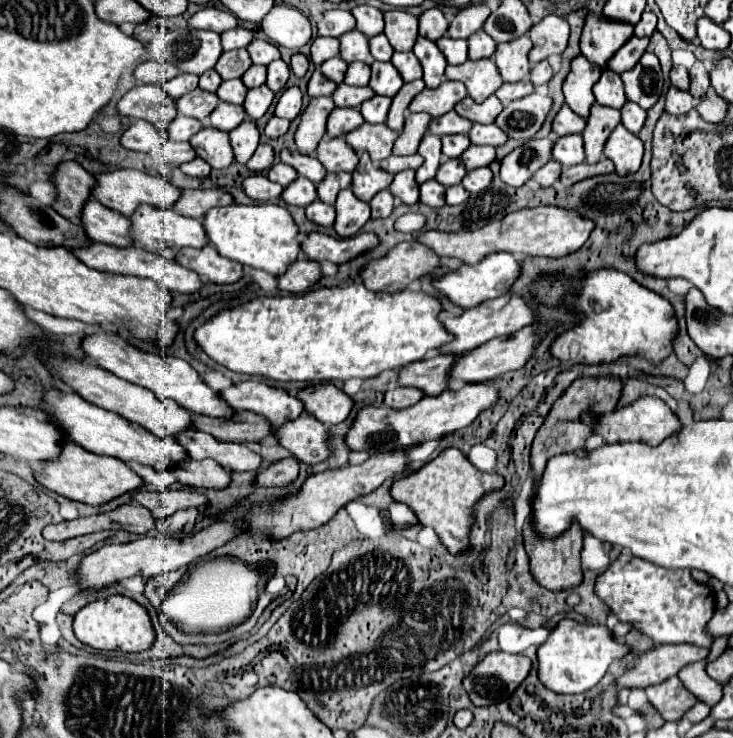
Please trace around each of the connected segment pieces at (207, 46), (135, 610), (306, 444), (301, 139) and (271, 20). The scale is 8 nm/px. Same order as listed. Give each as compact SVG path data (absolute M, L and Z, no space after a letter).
M180 30L178 38L170 44L168 62L180 68L180 72L202 74L212 70L222 54L220 34L208 30Z
M114 594L86 604L74 616L74 634L78 636L78 640L82 640L84 644L96 650L122 650L122 652L148 650L156 638L148 610L130 596L122 596L122 594Z
M306 412L288 424L276 426L274 436L282 448L306 464L322 462L330 454L326 444L328 428L312 416L306 416Z
M330 96L312 98L306 110L300 114L300 124L294 134L296 146L302 154L314 154L320 138L326 134L326 118L334 110Z
M274 4L268 16L264 16L264 20L260 22L260 28L278 46L296 50L302 48L312 38L308 18L300 10L284 4Z

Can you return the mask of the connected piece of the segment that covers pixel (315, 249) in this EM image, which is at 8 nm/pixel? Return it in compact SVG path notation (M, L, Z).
M310 232L300 248L306 254L308 260L320 262L320 260L328 260L334 264L342 264L350 258L356 258L358 254L362 254L364 250L376 246L376 236L374 234L356 234L352 238L334 238L322 232Z

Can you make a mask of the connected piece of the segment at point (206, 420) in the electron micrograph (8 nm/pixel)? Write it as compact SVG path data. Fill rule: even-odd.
M248 410L234 412L234 416L228 420L196 414L192 416L192 426L226 442L258 442L260 438L272 432L268 420Z

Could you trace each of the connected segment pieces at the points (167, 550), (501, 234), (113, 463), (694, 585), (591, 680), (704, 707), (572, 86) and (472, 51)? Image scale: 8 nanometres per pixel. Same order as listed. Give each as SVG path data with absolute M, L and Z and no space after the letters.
M212 522L208 528L194 532L192 536L184 538L154 538L154 536L142 536L138 540L126 542L126 544L106 544L100 550L88 554L80 562L80 580L88 582L88 588L100 588L108 586L112 582L118 582L128 576L160 576L160 574L170 574L182 566L188 566L196 558L202 558L210 554L212 550L220 548L228 540L236 536L234 524L230 522Z
M538 206L532 210L518 210L502 220L494 220L484 228L472 232L440 232L440 230L426 230L418 234L418 242L432 248L438 256L452 256L466 264L476 264L490 252L510 252L518 258L522 256L548 256L560 258L574 250L578 250L590 236L594 228L592 220L582 218L574 210L564 210L556 206Z
M70 440L62 444L62 452L56 460L42 462L42 468L34 472L34 478L50 492L56 492L68 500L76 500L76 502L84 502L92 506L104 504L124 492L138 490L142 486L142 478L134 470L130 470L122 460L116 460L114 456L92 454Z
M620 554L602 574L598 574L594 590L620 622L632 624L634 630L646 634L656 644L690 642L710 648L714 642L706 630L708 620L716 610L714 592L708 584L696 582L688 568L666 570L636 556Z
M564 618L550 632L548 640L538 648L538 678L548 690L556 694L580 694L596 686L598 680L606 674L610 662L614 658L626 656L626 652L628 646L618 644L612 638L608 626L584 626L576 620Z
M698 702L696 706L692 706L688 712L686 712L686 718L690 720L690 722L700 722L700 720L704 720L706 716L710 714L710 706L708 704L704 704L704 702Z
M576 56L576 60L570 62L570 72L564 78L562 92L566 104L582 118L588 118L590 106L594 104L592 86L598 78L600 78L600 68L596 68L596 64L588 62L584 56Z
M474 32L470 38L468 38L468 56L472 60L480 60L480 58L490 58L496 50L496 42L484 32Z

